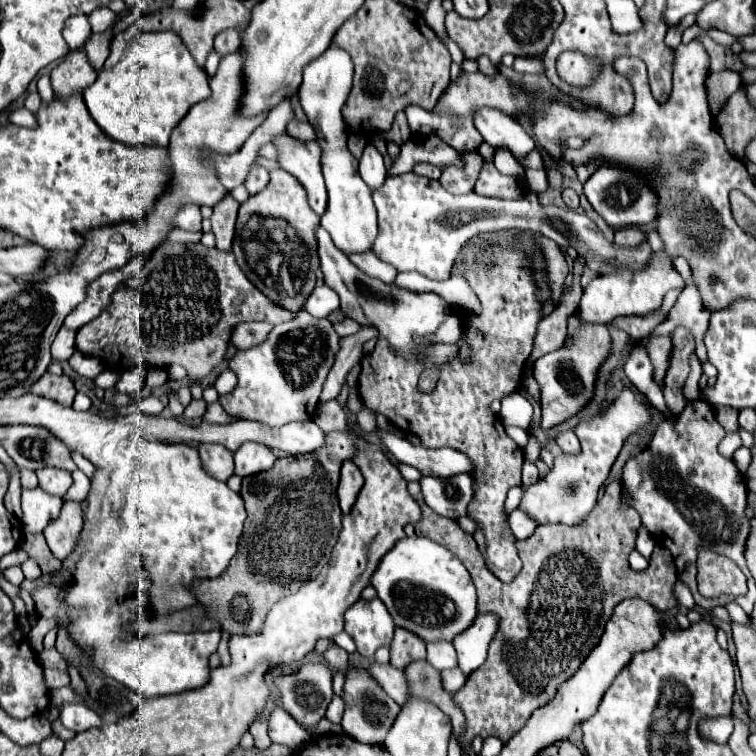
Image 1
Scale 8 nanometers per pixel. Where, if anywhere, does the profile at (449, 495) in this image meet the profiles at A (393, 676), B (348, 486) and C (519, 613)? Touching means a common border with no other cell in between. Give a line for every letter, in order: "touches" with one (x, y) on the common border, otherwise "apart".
A: apart
B: apart
C: touches (431, 507)

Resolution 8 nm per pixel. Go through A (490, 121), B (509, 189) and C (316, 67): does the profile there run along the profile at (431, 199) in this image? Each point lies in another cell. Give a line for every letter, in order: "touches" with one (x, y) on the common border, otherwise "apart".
A: apart
B: touches (497, 197)
C: touches (376, 219)

